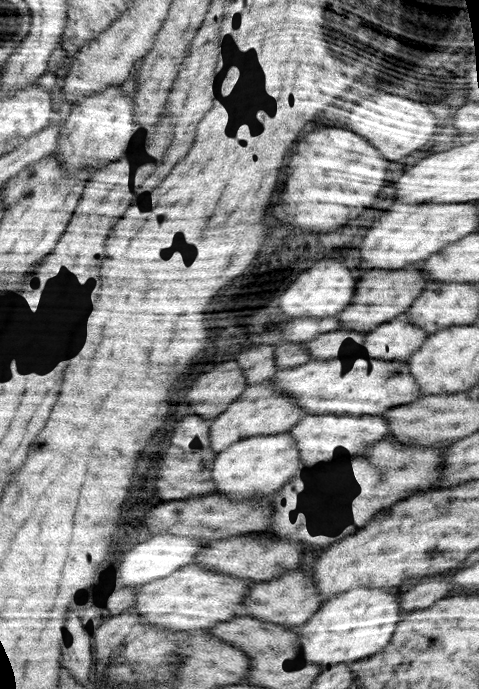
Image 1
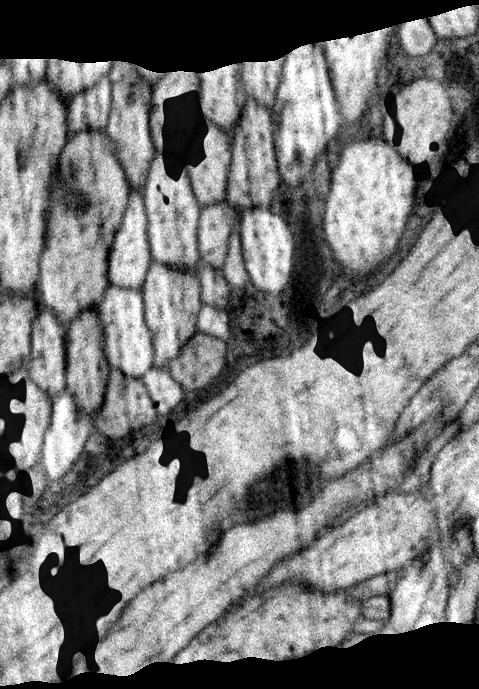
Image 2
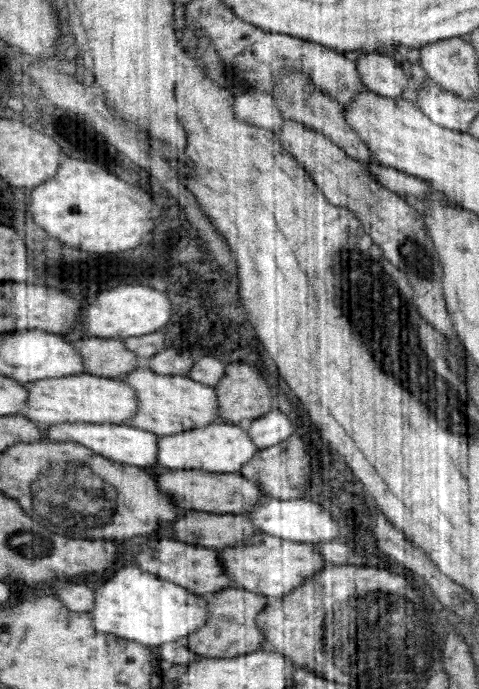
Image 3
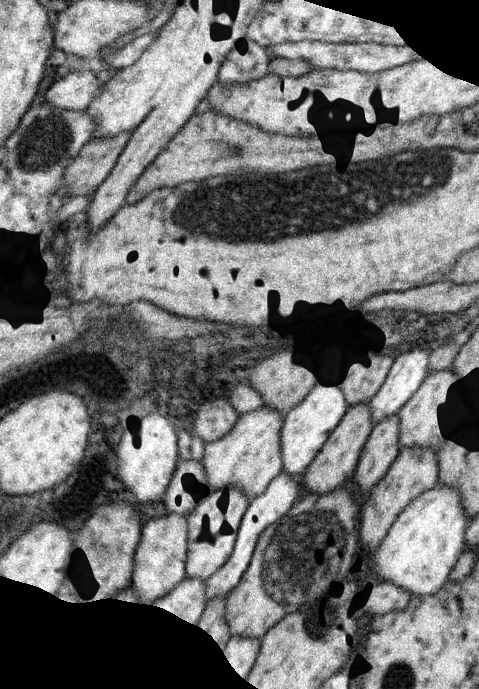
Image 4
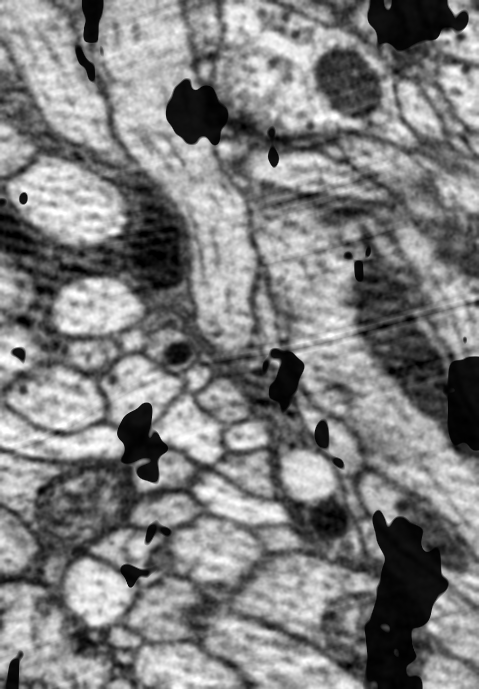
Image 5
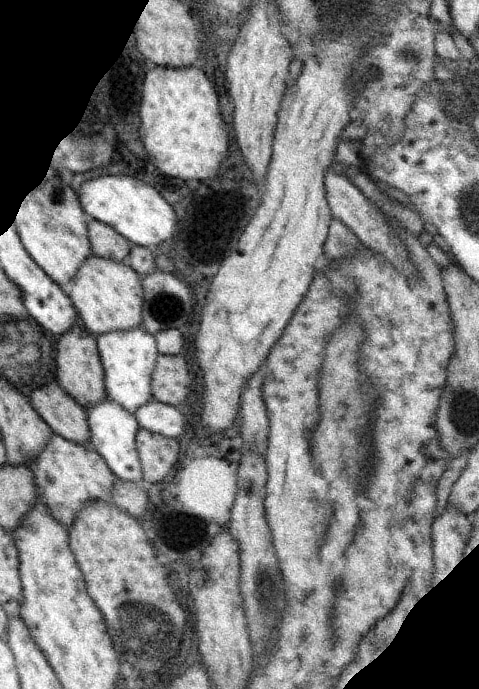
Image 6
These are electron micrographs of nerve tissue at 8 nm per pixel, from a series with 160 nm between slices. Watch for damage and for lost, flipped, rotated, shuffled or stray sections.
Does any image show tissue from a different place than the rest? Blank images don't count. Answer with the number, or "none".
none

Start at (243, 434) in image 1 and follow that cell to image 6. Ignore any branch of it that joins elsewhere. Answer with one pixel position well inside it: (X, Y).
(109, 296)

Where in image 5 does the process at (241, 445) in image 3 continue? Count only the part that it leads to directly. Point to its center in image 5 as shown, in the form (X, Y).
(183, 425)

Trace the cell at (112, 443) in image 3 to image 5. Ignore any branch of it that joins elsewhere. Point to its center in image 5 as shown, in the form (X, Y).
(0, 426)

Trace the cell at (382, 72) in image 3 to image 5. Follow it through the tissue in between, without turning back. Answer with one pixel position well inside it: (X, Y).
(414, 108)

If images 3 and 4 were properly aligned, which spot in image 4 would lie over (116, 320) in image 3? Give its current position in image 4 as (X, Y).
(158, 453)

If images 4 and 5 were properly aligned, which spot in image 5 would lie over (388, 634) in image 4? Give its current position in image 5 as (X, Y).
(37, 605)

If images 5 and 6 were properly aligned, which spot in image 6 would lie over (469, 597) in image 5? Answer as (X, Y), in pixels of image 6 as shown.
(257, 682)

